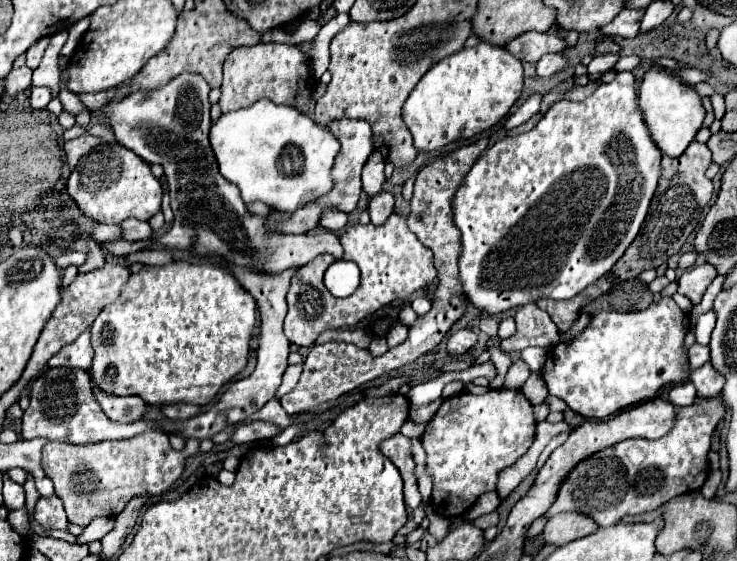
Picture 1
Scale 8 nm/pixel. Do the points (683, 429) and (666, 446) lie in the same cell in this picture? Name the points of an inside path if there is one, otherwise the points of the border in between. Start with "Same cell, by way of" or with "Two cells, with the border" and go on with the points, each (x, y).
Same cell, by way of (676, 438)

